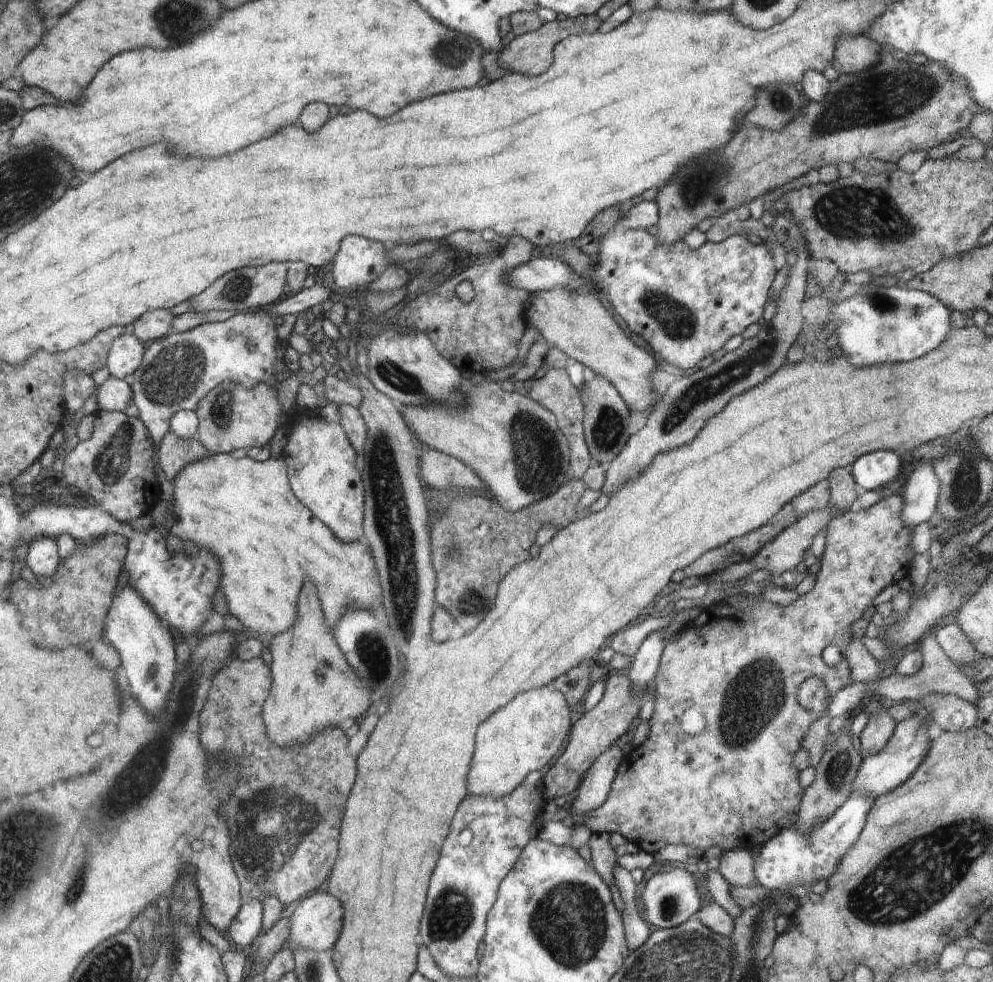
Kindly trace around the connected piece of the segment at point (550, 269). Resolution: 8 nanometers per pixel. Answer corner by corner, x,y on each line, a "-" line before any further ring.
552,256
534,258
518,265
505,274
505,282
511,287
527,290
530,294
566,287
571,271
560,259

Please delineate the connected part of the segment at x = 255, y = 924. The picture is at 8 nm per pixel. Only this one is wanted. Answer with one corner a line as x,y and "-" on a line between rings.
244,901
236,920
225,934
232,951
245,951
260,934
262,908
258,901

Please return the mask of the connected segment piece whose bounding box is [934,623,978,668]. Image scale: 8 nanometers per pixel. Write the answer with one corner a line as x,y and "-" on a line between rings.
940,624
934,629
940,648
946,653
953,663
958,666
965,665
974,658
977,652
973,643
964,634
964,631
958,624

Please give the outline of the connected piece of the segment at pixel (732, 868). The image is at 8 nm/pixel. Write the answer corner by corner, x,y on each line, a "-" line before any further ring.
732,849
722,852
718,872
732,887
755,885
754,858
746,849

